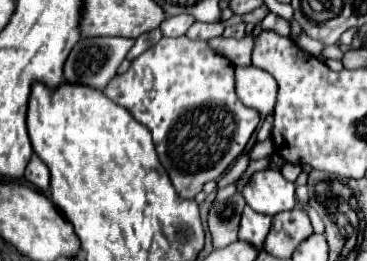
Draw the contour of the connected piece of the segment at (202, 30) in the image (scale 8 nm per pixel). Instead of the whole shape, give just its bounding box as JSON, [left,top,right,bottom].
[187,22,223,40]

